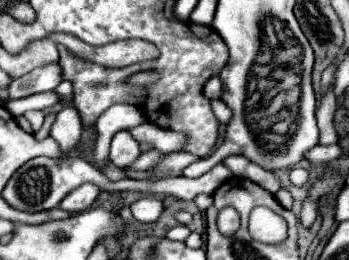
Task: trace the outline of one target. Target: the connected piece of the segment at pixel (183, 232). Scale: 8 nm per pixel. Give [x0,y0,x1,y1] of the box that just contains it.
[166,224,190,242]

